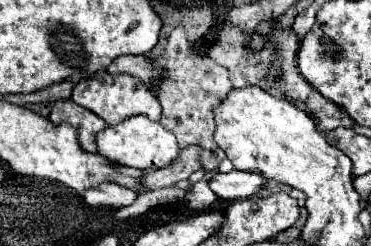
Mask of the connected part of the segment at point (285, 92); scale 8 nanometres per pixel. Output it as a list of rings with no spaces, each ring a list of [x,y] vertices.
[[[271,20],[271,22],[259,22],[259,26],[255,30],[257,30],[255,34],[263,36],[263,40],[265,40],[265,44],[259,52],[253,52],[251,42],[245,40],[245,34],[239,28],[227,24],[227,22],[221,26],[221,30],[217,34],[217,40],[207,48],[207,56],[229,70],[229,80],[231,80],[233,88],[243,88],[247,84],[257,84],[261,90],[265,90],[267,94],[271,94],[275,98],[289,98],[289,100],[293,98],[295,102],[303,102],[307,114],[317,118],[317,130],[319,132],[329,132],[337,126],[355,128],[355,122],[349,118],[349,114],[345,110],[341,110],[333,102],[325,100],[301,76],[301,72],[297,68],[299,36],[295,34],[293,28],[283,28],[277,20]]]

